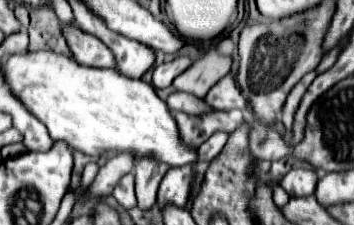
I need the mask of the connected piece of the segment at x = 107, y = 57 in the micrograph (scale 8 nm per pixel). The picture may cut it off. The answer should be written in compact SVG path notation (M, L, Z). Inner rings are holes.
M62 23L62 35L80 65L88 67L114 67L114 55L110 49L94 35L84 33L74 23Z

